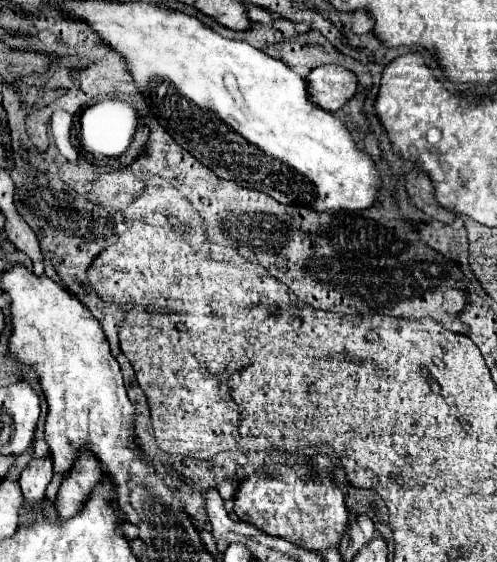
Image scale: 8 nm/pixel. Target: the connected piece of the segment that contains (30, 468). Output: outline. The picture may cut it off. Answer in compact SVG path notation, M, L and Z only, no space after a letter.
M50 456L44 458L32 458L30 464L20 474L20 488L24 492L26 504L34 504L36 500L44 498L46 486L52 480L52 460Z

